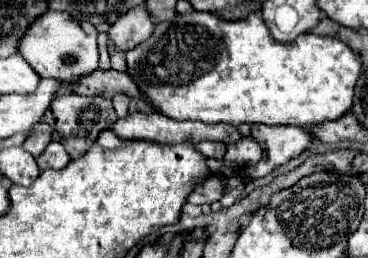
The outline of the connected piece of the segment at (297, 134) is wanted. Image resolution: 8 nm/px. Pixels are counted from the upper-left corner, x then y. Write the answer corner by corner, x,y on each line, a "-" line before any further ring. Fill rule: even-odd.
253,124
251,126
251,138
261,144
263,158
255,164
241,166
245,176
263,178
267,176
275,166
289,162
291,158
297,158
307,146
313,142
307,128
295,128
295,126
265,126
265,124

